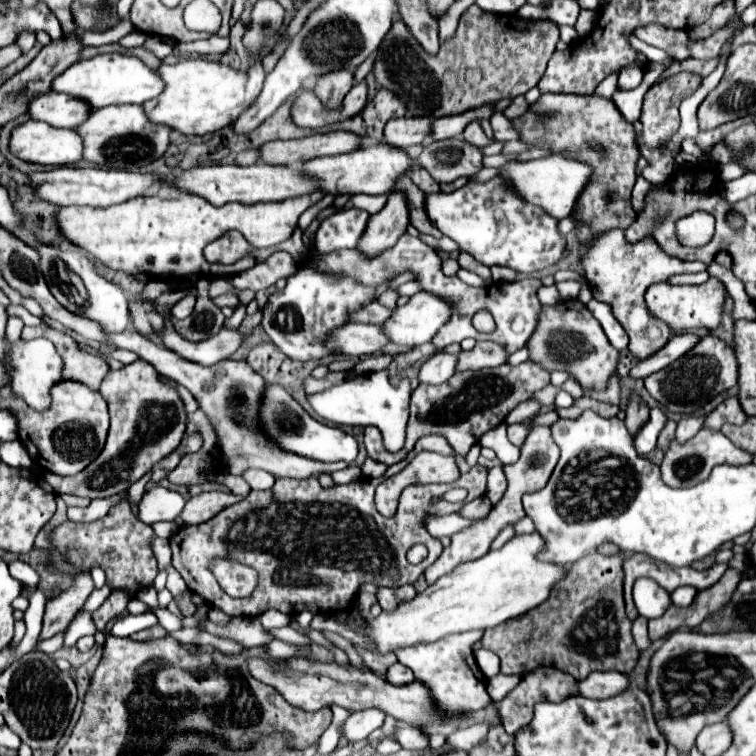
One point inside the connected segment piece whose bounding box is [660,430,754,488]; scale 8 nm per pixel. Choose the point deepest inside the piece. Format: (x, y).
(687, 464)

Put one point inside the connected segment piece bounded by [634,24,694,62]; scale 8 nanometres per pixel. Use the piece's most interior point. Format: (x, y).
(675, 42)

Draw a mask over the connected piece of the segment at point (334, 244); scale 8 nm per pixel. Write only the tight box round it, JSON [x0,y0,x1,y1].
[314,208,370,256]

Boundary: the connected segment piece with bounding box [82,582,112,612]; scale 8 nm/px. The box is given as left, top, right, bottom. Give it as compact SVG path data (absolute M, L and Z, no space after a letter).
M106 582L102 588L98 588L98 590L94 590L94 594L90 594L90 598L86 600L86 608L82 608L82 610L88 610L88 612L94 612L106 598L112 592L110 585Z

